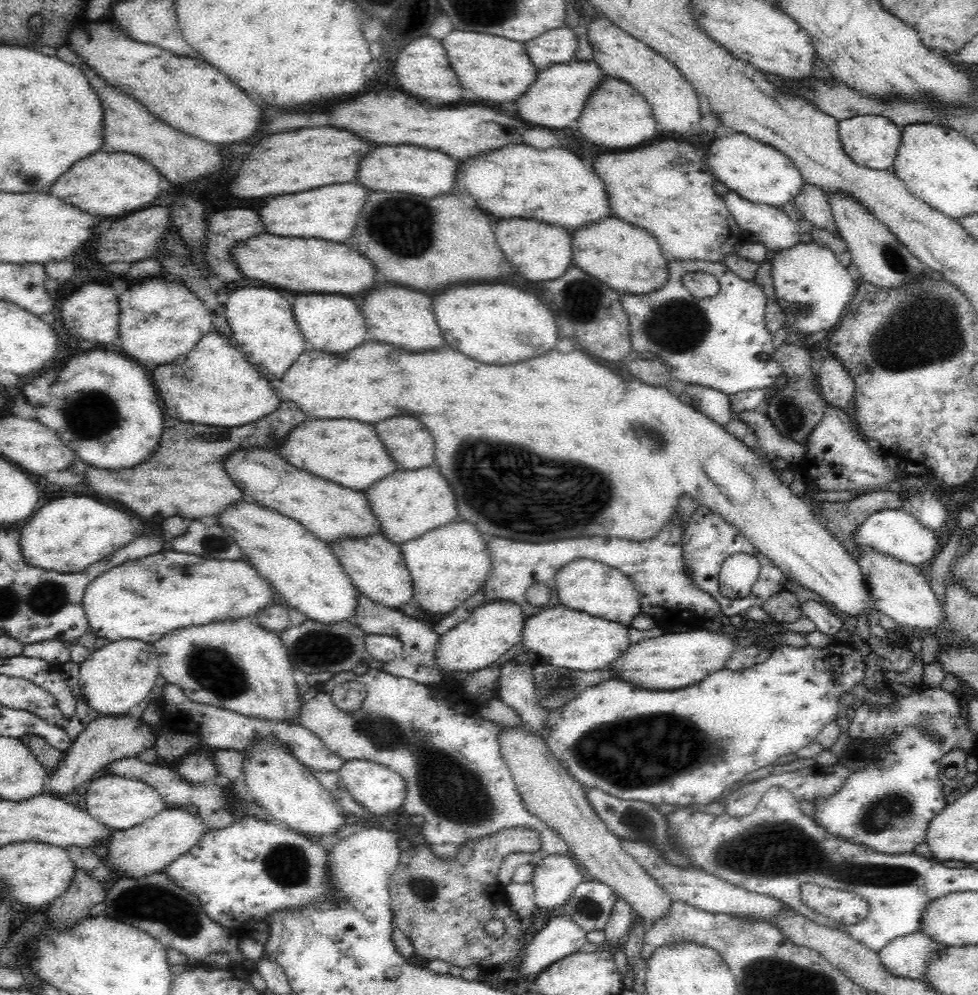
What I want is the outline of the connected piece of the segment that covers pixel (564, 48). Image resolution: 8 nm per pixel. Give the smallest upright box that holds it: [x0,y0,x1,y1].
[524,24,578,71]

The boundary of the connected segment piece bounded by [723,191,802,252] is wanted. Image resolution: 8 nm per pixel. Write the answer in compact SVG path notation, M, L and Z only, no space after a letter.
M729 191L723 200L742 229L745 241L762 243L768 251L776 252L800 242L802 232L798 223L790 219L781 207L754 204L734 191Z

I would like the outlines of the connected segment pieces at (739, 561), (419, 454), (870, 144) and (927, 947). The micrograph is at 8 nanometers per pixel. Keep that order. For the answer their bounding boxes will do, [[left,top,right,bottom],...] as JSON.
[[719,553,759,598],[374,416,434,470],[838,115,902,171],[878,931,946,979]]

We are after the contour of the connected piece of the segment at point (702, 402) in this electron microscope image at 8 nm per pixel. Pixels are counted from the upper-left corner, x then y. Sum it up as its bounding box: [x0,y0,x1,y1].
[685,385,735,426]

